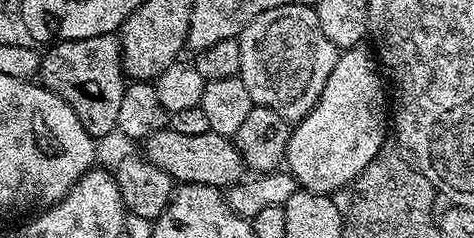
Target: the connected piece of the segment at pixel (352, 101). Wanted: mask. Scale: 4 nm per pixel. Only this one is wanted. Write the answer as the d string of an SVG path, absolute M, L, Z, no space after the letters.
M363 46L342 51L313 109L292 127L284 158L296 183L314 194L333 194L354 183L384 147L389 96L374 53Z

